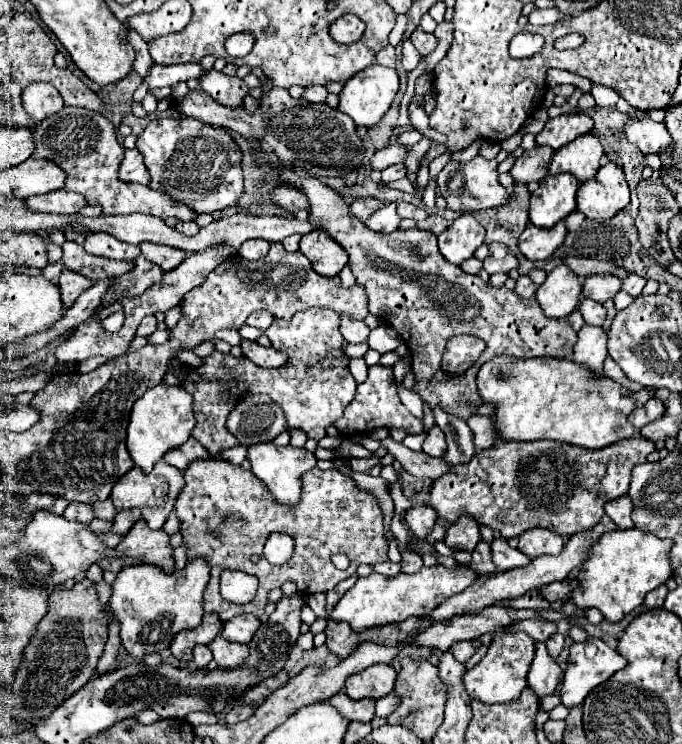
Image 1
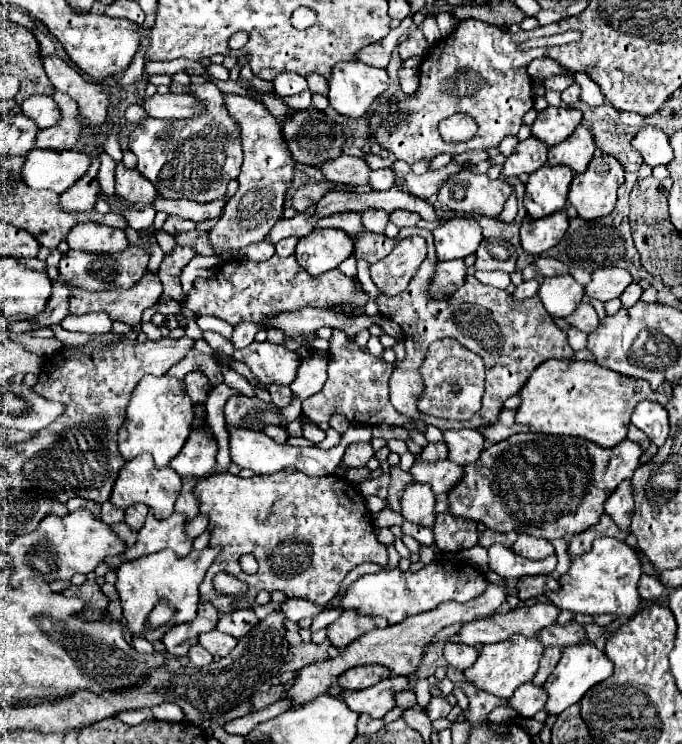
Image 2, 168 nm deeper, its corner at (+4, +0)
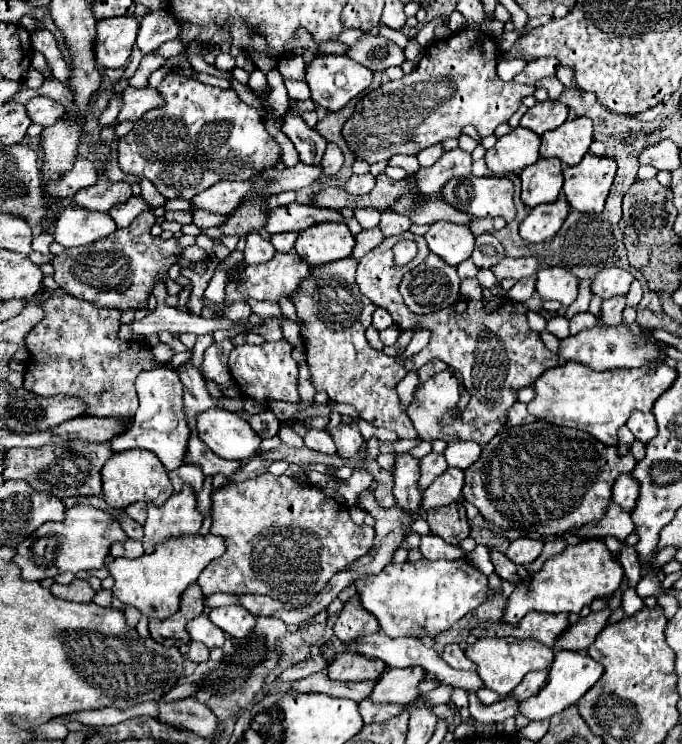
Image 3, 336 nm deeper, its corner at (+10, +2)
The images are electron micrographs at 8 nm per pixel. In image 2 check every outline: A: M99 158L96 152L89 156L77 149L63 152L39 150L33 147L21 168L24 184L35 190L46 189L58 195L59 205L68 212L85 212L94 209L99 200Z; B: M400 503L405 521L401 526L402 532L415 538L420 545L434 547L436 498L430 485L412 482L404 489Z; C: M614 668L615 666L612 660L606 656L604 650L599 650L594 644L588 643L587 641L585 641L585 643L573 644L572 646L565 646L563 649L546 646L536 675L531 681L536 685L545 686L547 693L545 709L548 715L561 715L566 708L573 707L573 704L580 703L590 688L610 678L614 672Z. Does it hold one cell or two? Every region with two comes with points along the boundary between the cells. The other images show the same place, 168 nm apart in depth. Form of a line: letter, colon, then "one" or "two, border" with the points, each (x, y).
A: two, border (89, 156), (89, 165), (85, 174), (58, 195)
B: two, border (405, 521), (419, 525), (432, 527)
C: two, border (562, 649), (559, 659), (542, 684)

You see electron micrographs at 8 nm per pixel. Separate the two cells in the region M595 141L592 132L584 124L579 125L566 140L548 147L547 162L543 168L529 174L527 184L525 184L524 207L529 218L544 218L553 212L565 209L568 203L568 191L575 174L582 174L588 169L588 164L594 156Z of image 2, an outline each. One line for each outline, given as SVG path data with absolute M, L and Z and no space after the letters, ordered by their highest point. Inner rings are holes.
M581 124L566 140L548 147L546 165L564 166L573 174L582 174L588 169L596 148L592 132Z
M548 165L529 174L523 198L528 217L544 218L565 209L574 175L570 168Z

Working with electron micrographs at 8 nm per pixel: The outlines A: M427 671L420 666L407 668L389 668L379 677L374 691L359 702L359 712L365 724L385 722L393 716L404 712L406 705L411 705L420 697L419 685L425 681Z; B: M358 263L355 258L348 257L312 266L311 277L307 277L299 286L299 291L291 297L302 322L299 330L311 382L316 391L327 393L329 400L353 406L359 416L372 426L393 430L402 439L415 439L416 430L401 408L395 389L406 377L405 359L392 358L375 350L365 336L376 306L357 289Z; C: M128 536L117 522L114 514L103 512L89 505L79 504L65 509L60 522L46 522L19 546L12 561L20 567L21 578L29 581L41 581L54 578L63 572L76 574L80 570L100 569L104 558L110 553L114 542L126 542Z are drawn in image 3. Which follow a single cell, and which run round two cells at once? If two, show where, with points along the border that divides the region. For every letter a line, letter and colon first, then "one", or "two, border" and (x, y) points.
A: two, border (368, 697), (377, 702), (401, 704), (404, 707)
B: one
C: one

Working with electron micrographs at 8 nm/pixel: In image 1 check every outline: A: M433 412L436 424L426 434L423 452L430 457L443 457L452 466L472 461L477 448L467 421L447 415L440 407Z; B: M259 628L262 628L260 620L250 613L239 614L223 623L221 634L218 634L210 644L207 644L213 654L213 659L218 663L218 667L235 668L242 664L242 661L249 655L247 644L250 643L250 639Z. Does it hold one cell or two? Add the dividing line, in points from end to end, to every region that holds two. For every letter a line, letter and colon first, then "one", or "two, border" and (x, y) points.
A: two, border (435, 425), (441, 429), (446, 438), (444, 456)
B: two, border (220, 634), (231, 641), (239, 641), (246, 645)

